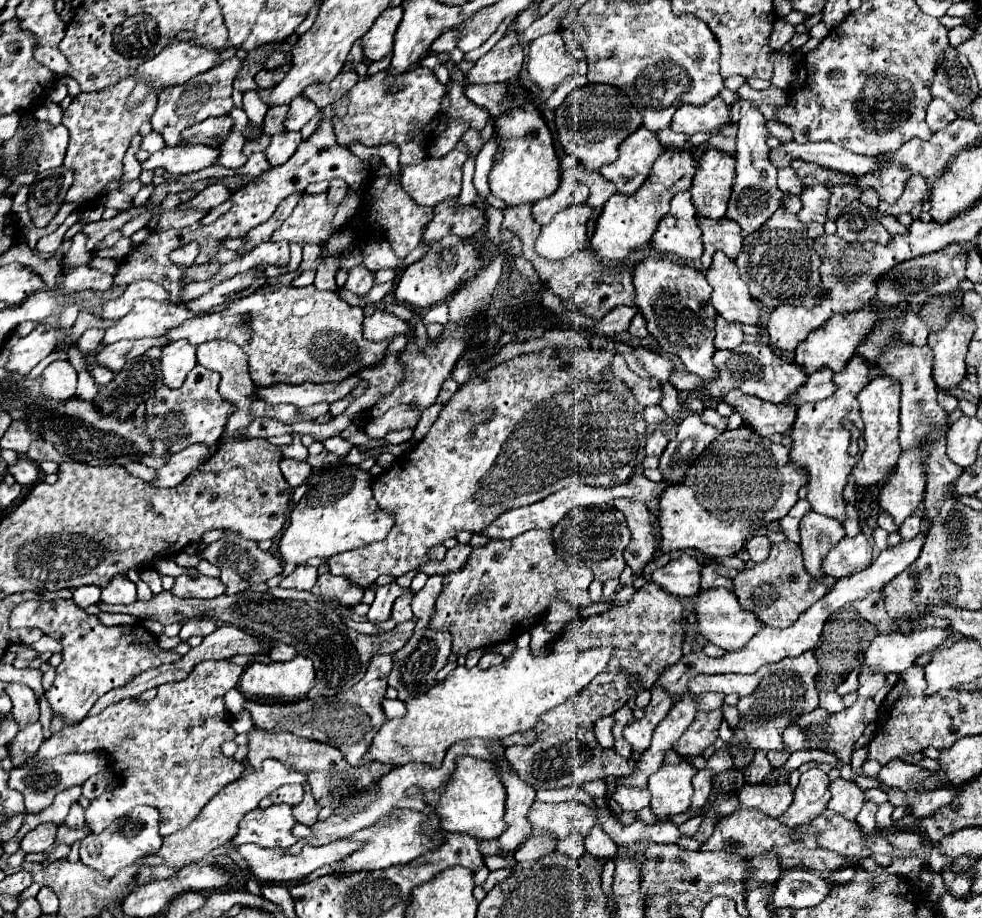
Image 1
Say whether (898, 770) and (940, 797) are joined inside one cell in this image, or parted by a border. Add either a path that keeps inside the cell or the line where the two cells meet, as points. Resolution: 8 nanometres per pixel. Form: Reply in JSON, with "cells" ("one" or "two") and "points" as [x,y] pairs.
{"cells":"two","points":[[883,787],[895,788],[896,790],[900,790],[901,792],[922,791]]}

